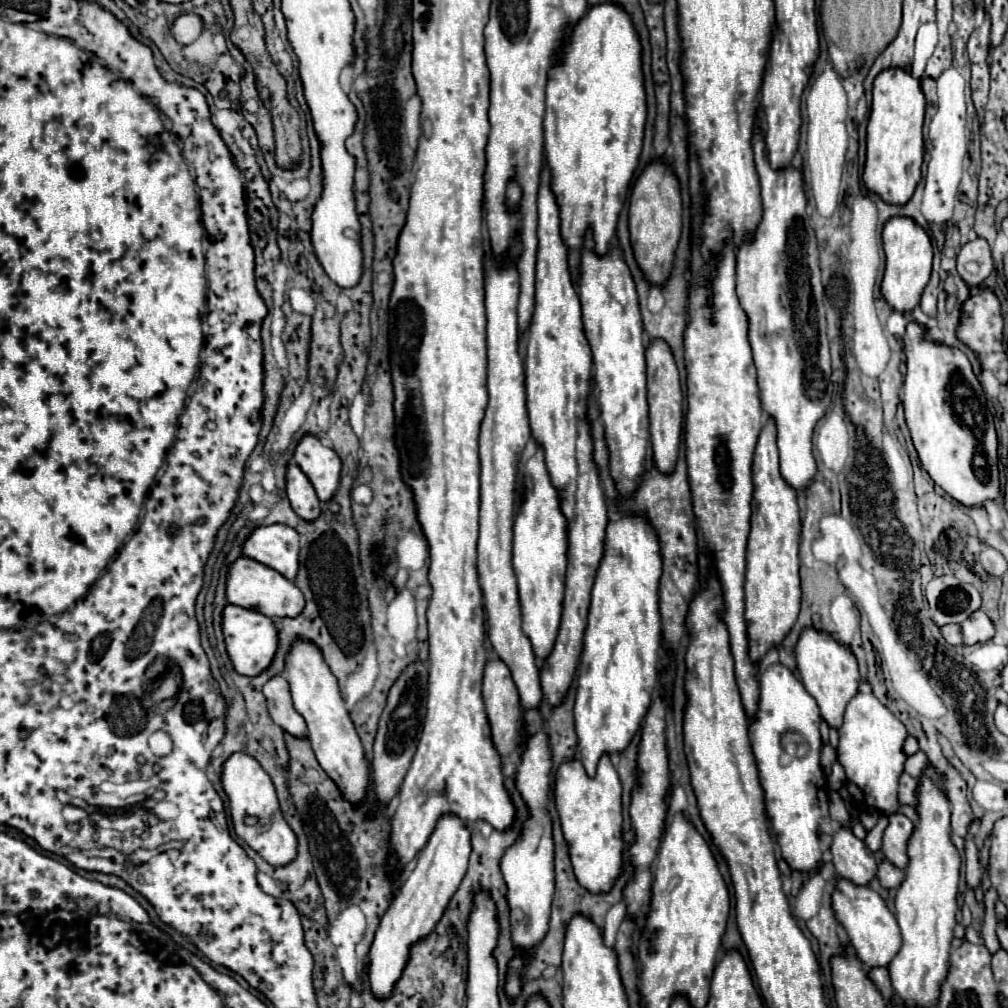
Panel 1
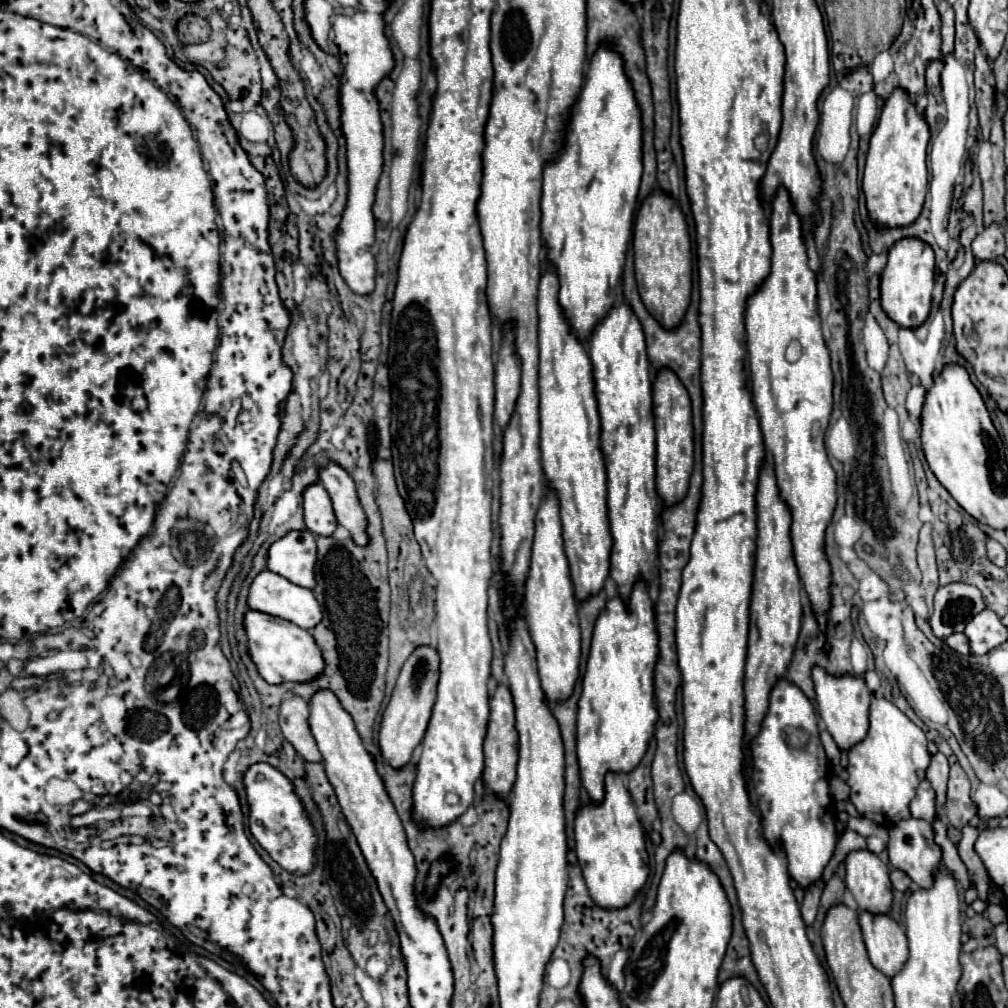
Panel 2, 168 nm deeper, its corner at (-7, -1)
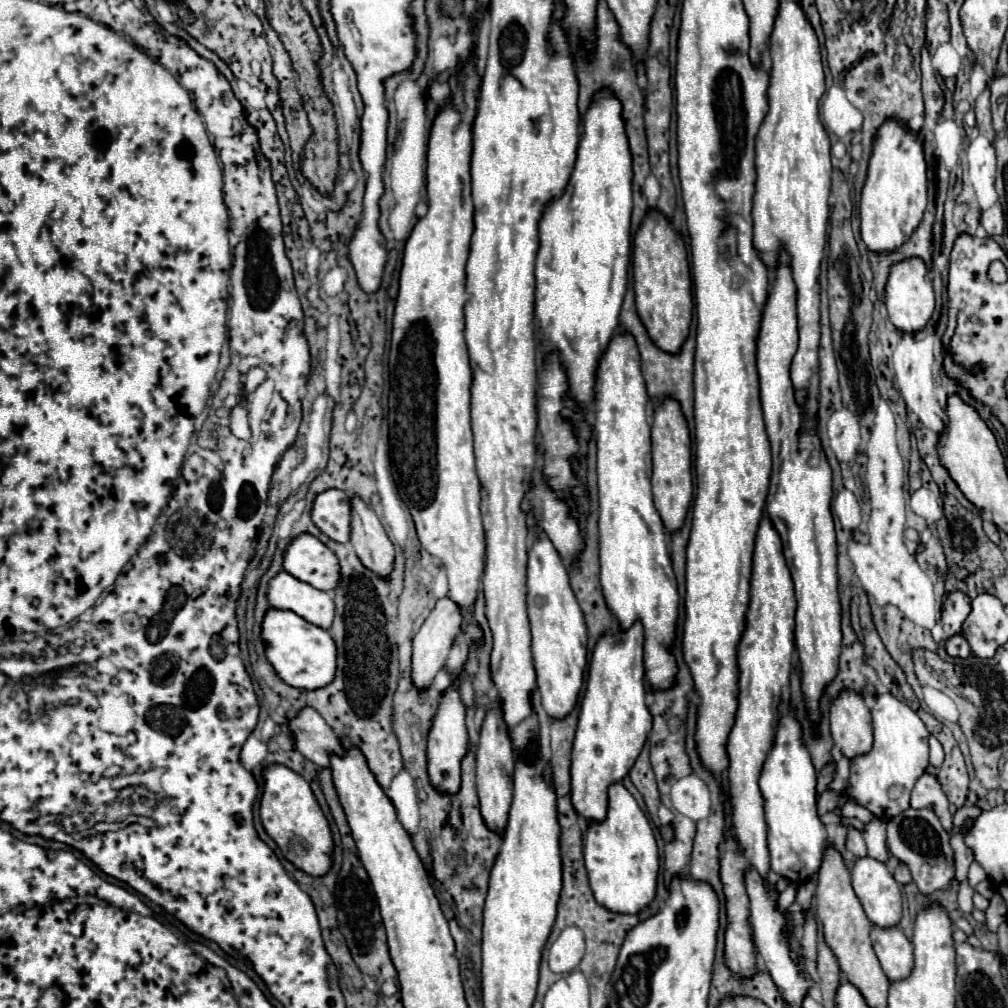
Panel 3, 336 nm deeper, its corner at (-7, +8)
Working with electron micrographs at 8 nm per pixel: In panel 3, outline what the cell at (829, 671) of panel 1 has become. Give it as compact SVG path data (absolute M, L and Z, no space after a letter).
M842 690L830 702L830 730L834 746L846 758L866 754L872 748L872 716L862 694Z

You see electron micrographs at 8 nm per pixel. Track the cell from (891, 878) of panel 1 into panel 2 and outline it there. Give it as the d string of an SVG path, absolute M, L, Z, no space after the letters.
M894 869L892 873L890 873L890 881L892 881L892 887L894 889L898 889L898 891L906 891L908 887L910 887L910 877L904 873L904 871L898 871L898 869Z

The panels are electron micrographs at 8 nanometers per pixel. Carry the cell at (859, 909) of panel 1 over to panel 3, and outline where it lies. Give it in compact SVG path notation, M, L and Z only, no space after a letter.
M872 926L870 940L882 964L882 970L890 982L902 980L912 972L914 966L912 944L898 926L890 926L890 928Z

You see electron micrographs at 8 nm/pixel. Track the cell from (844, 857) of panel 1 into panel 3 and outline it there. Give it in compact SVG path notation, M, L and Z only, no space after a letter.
M872 856L856 858L850 874L852 888L870 922L884 928L896 926L902 914L902 894L886 864Z

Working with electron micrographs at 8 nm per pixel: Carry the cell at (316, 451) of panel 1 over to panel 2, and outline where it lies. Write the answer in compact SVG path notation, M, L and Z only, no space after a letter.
M330 463L326 469L320 471L320 479L332 499L338 523L350 531L358 547L366 547L370 543L370 537L366 533L368 519L358 501L358 493L352 477L336 463Z

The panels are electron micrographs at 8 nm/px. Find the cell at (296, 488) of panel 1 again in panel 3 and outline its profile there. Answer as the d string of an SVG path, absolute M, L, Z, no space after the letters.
M336 488L316 494L312 522L332 540L346 542L350 536L350 498Z

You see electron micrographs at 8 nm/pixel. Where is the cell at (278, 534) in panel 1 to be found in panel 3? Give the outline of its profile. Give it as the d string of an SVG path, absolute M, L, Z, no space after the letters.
M298 534L284 548L282 568L318 590L332 590L340 580L338 558L312 534Z

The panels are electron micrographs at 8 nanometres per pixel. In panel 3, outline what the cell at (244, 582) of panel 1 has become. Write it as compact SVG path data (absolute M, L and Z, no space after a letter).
M278 572L268 584L268 604L280 610L292 610L310 624L316 624L324 630L330 628L334 620L334 602L324 592L318 590L288 572Z

